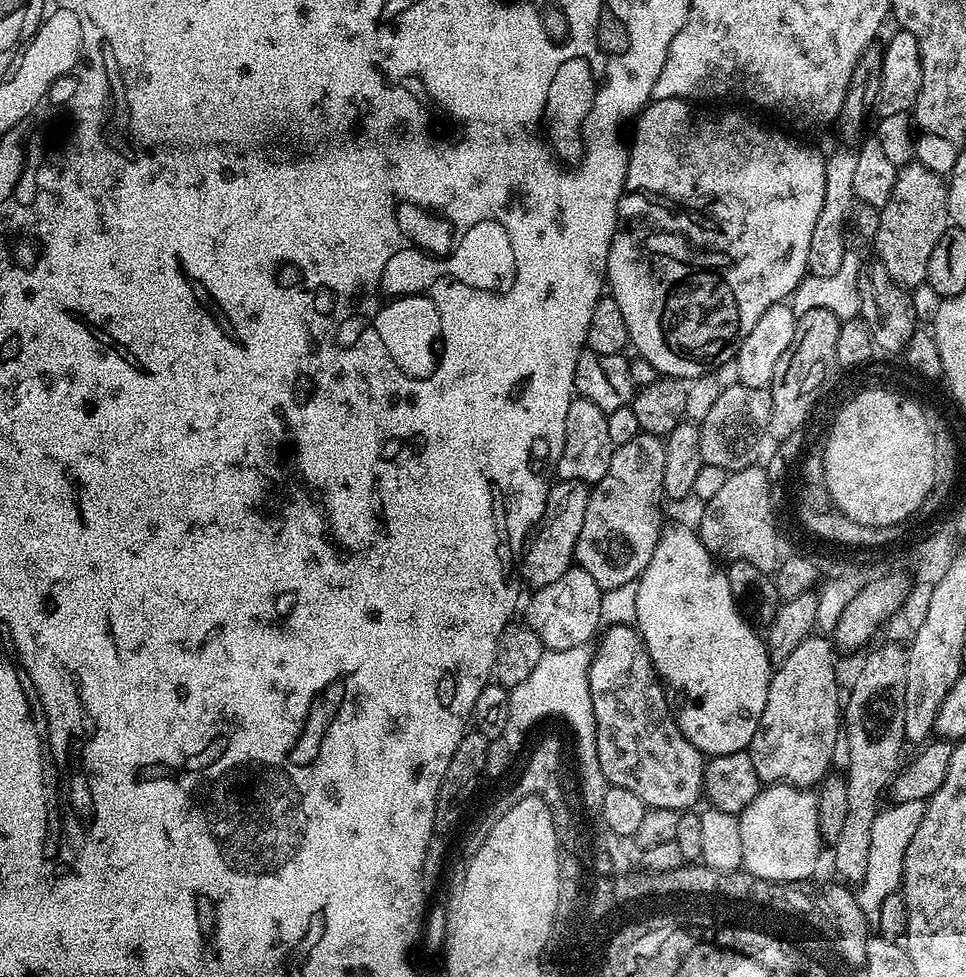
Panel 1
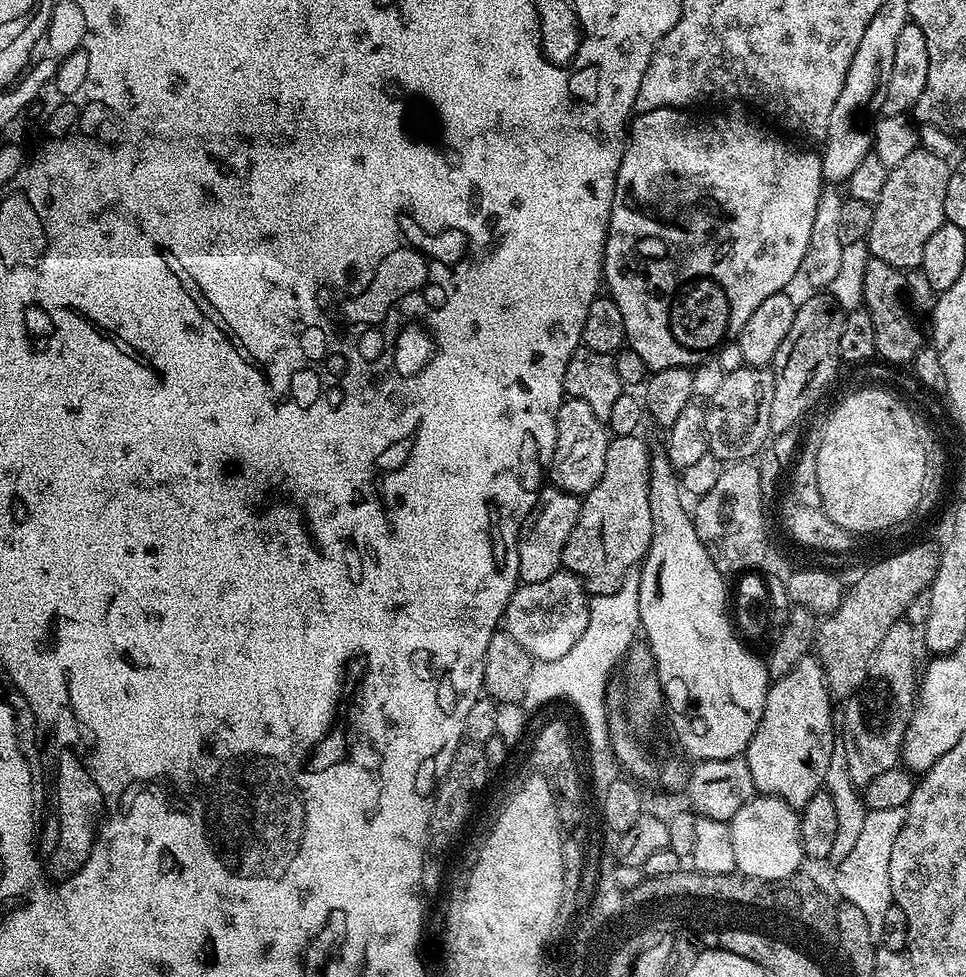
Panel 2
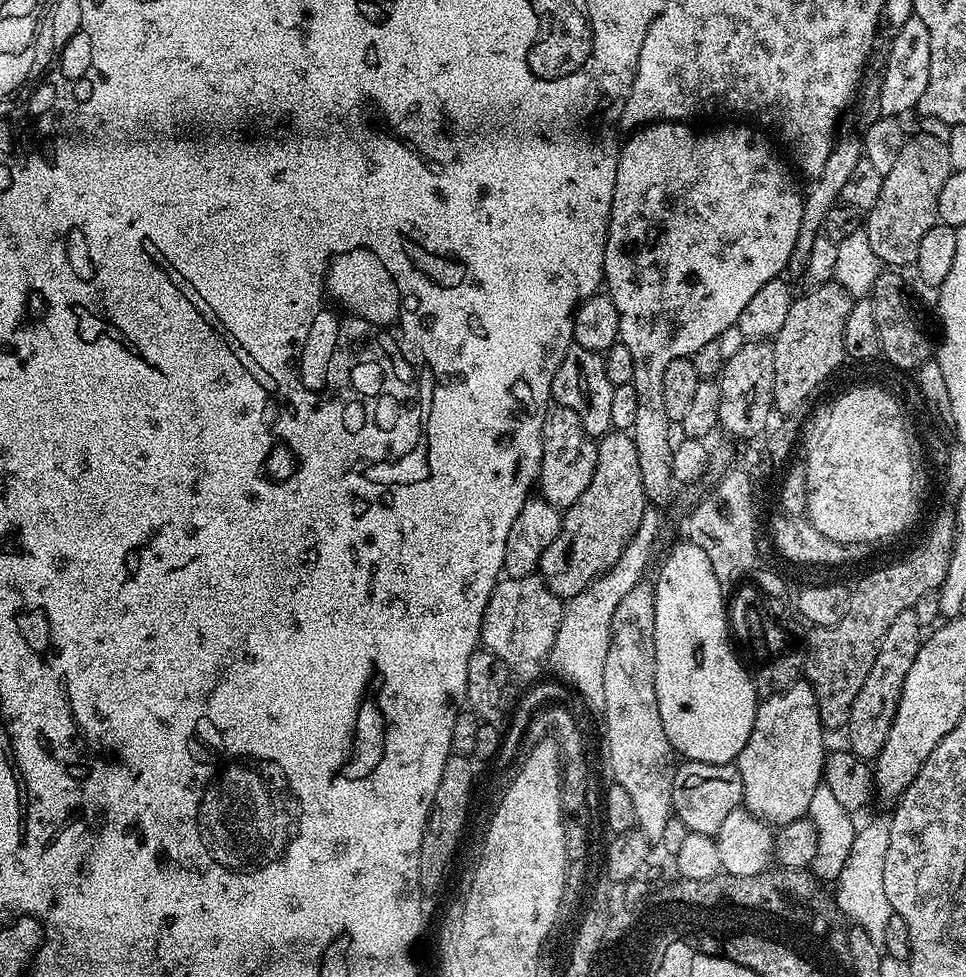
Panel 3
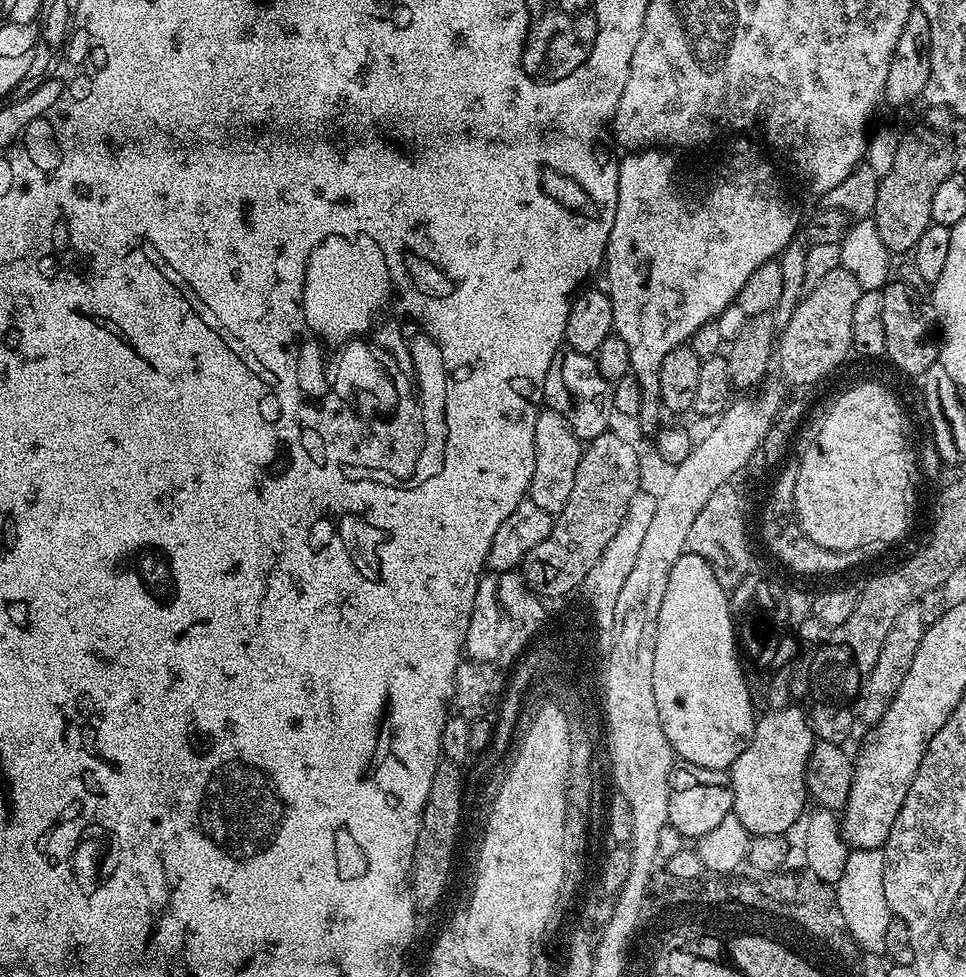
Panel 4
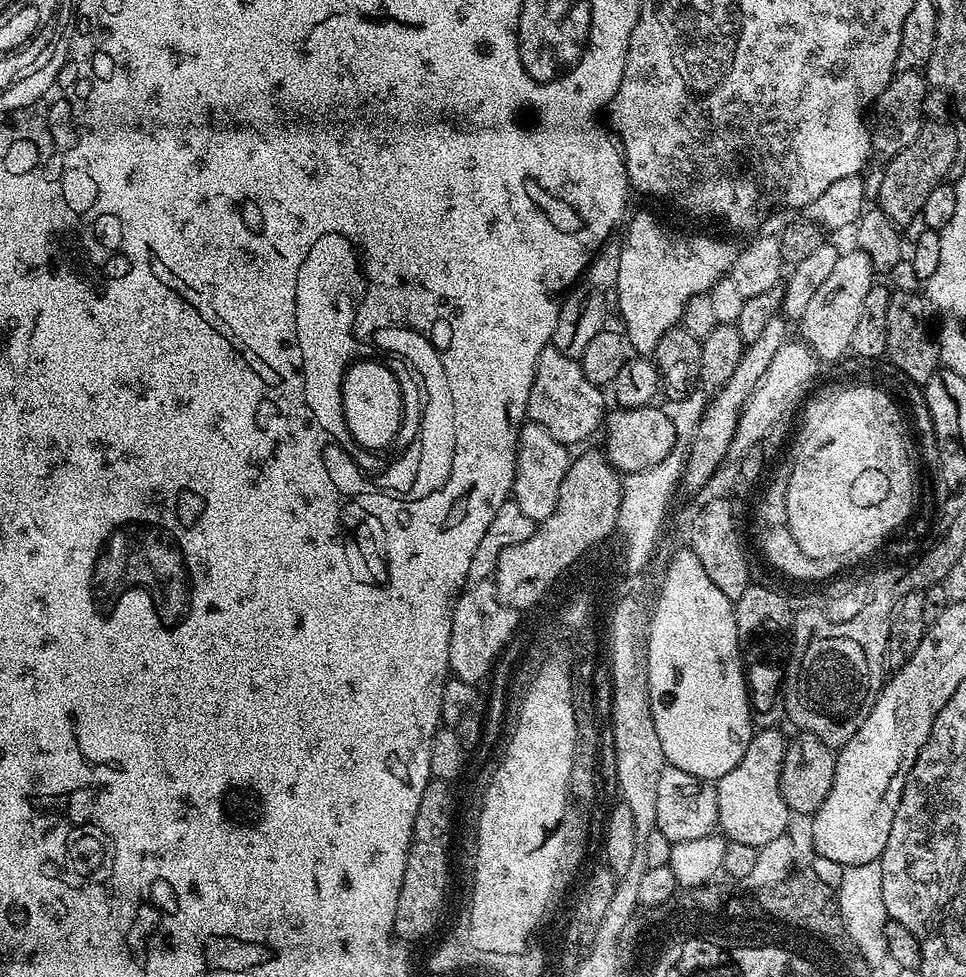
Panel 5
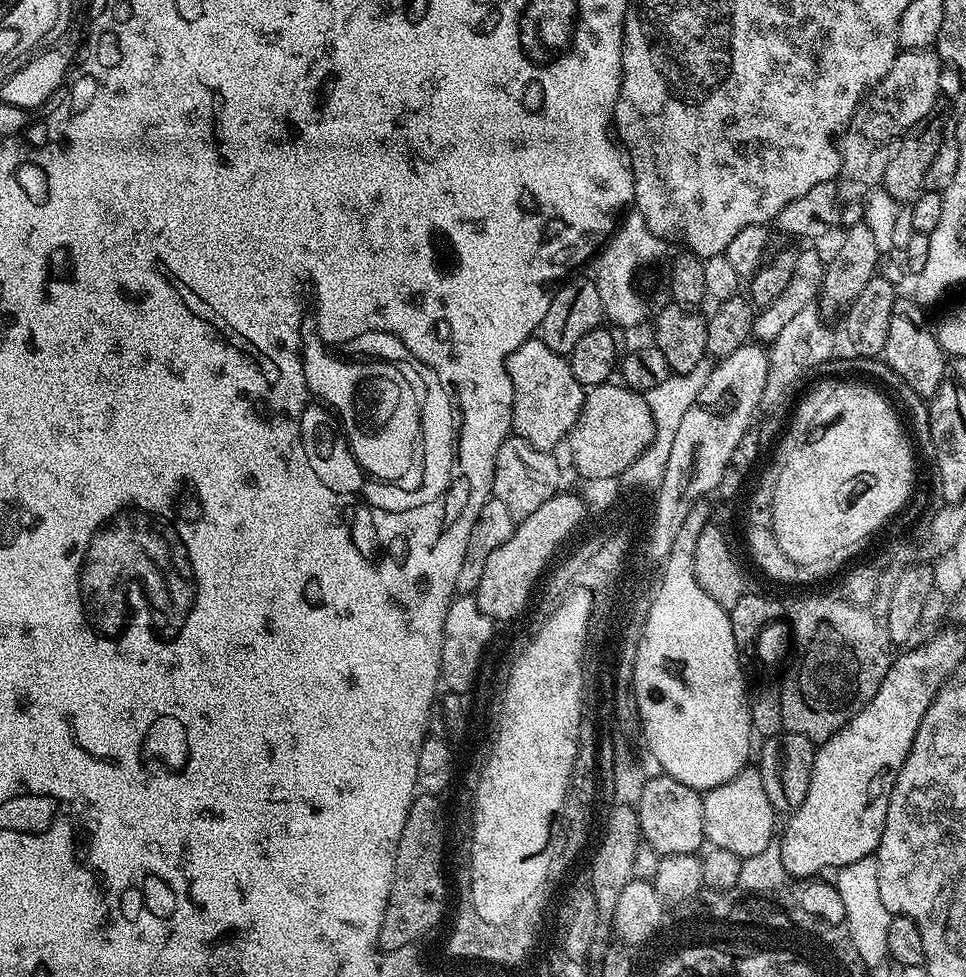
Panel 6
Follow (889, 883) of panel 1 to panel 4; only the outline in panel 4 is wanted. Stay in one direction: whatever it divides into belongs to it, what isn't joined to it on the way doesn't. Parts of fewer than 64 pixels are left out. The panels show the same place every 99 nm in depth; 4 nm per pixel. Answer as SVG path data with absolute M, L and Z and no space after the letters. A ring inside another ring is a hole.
M851 849L846 860L842 878L835 885L836 901L842 916L846 920L852 940L861 951L869 955L883 955L886 942L886 929L892 919L889 903L886 902L883 875L885 873L885 856L883 849Z

